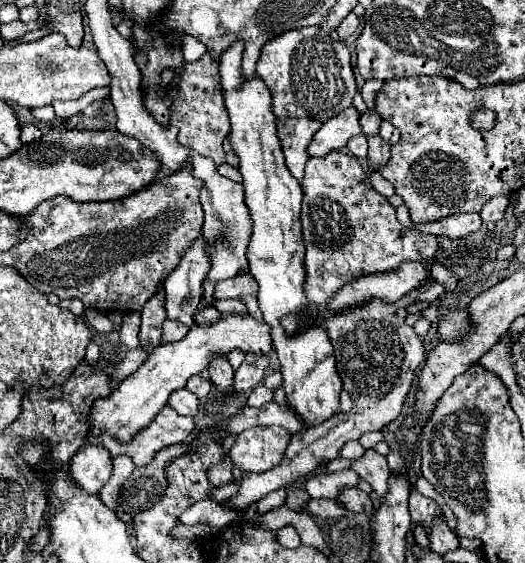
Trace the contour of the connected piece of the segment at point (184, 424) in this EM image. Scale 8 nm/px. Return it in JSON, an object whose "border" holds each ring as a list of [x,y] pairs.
{"border":[[[166,405],[166,409],[158,413],[152,425],[148,425],[146,429],[140,429],[140,433],[134,435],[127,443],[118,442],[109,433],[102,433],[97,437],[89,435],[88,443],[108,449],[112,457],[126,453],[128,457],[132,457],[136,467],[144,467],[154,457],[156,451],[160,451],[162,447],[186,441],[192,431],[194,431],[194,419],[182,417],[174,413],[170,405]]]}

